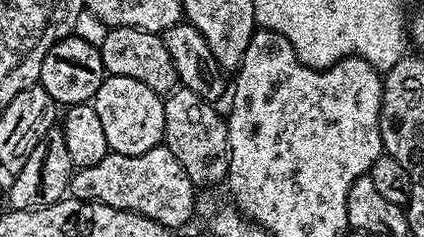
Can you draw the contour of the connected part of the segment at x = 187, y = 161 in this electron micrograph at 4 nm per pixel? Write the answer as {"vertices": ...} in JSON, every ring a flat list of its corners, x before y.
{"vertices":[[182,86,168,92,164,99,163,146,178,157,186,177,200,189,211,183,223,184,228,178,228,120,212,107,215,106,209,100]]}

